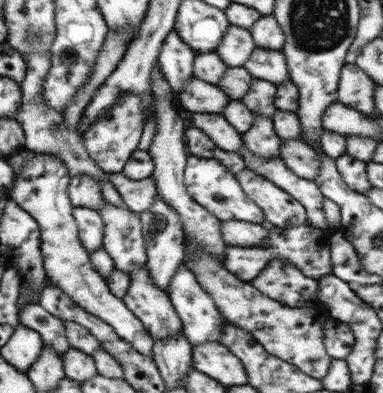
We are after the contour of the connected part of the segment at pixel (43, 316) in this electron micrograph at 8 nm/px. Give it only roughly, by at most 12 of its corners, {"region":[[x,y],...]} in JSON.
{"region":[[38,302],[18,309],[20,325],[39,333],[61,358],[71,346],[63,320]]}

